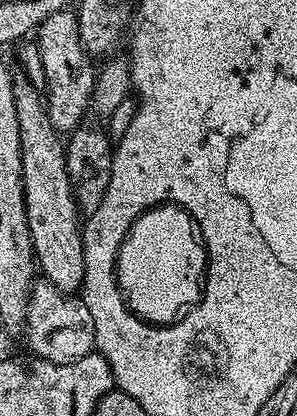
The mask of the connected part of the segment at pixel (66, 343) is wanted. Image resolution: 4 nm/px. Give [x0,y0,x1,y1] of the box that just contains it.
[27,281,96,363]

